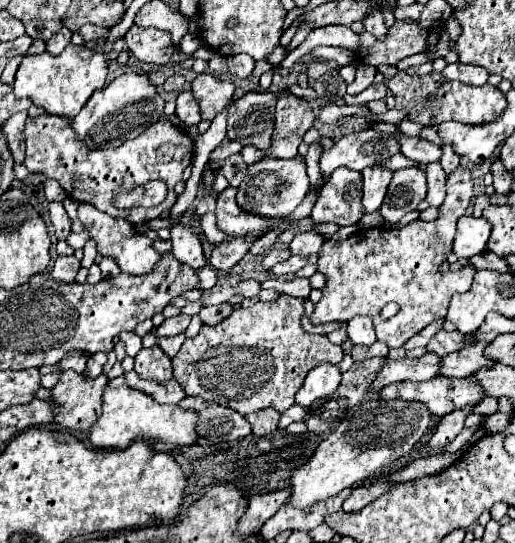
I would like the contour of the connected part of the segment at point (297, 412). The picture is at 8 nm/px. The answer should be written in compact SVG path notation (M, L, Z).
M292 405L290 409L286 409L286 411L282 413L278 429L286 429L286 427L288 427L290 423L294 423L294 421L302 421L302 423L306 423L306 417L308 417L306 407L302 407L302 405Z

